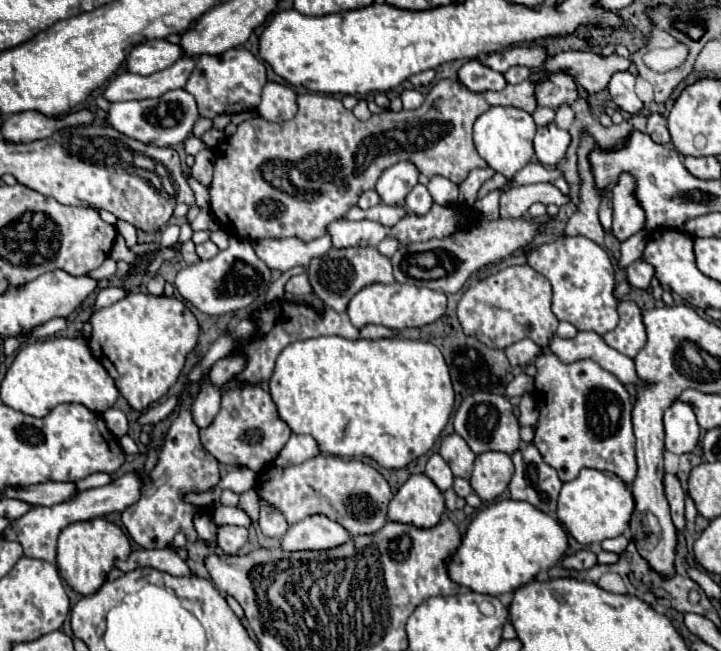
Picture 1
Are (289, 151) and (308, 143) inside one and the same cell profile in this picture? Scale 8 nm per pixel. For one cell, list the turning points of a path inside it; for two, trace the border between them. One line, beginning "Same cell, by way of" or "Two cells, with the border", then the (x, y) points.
Same cell, by way of (301, 152)

